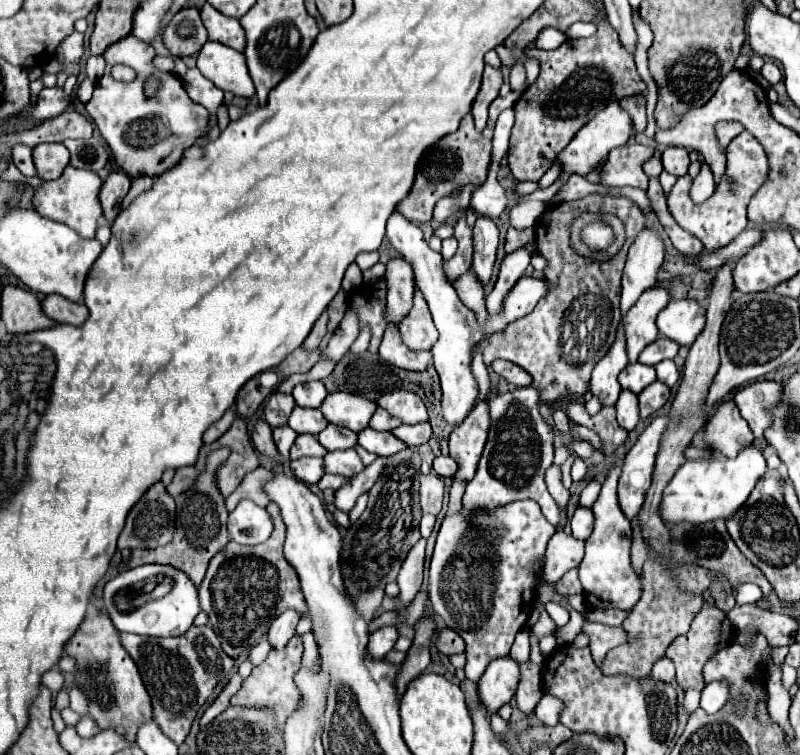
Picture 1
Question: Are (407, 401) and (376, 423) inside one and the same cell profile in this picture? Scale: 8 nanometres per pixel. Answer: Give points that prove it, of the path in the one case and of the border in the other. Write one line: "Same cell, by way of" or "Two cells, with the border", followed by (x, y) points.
Two cells, with the border (377, 406), (380, 406), (382, 409), (385, 409), (392, 417), (395, 417), (397, 420), (400, 420), (401, 424)

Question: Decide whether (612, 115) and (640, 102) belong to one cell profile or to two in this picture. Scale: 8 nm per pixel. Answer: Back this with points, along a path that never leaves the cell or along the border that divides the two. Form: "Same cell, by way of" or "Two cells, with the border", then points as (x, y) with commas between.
Two cells, with the border (619, 102), (620, 107), (630, 116), (630, 119), (632, 120), (632, 129), (634, 133)

